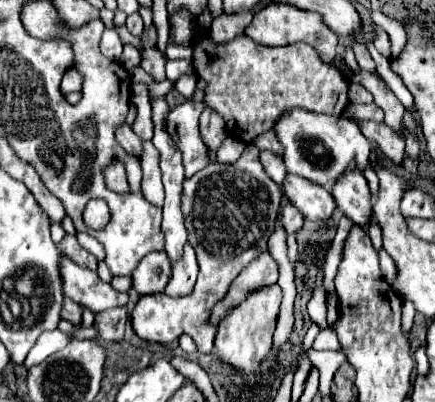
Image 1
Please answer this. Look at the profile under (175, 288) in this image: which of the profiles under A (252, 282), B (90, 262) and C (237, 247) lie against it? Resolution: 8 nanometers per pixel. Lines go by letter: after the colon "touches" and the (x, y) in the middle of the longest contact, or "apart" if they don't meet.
A: apart
B: apart
C: touches (196, 278)

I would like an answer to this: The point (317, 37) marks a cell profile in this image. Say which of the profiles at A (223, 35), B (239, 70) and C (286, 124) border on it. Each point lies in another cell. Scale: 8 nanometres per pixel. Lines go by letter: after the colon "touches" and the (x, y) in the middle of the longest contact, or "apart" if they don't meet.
A: touches (249, 23)
B: touches (288, 44)
C: apart

